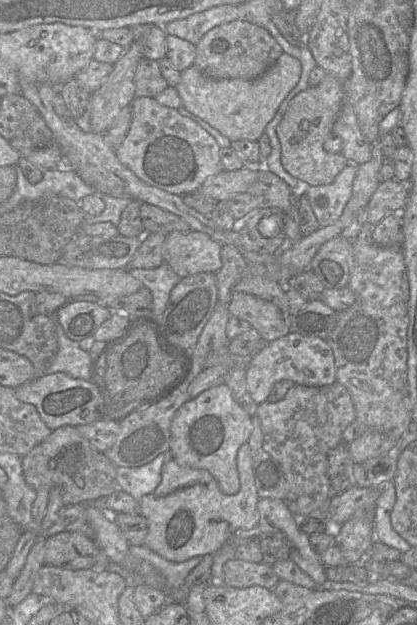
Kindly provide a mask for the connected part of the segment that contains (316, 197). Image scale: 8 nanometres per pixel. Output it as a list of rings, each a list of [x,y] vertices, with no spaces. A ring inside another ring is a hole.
[[[349,162],[330,184],[303,186],[303,192],[310,202],[320,227],[333,224],[343,213],[352,196],[353,181],[359,165],[361,164]]]

